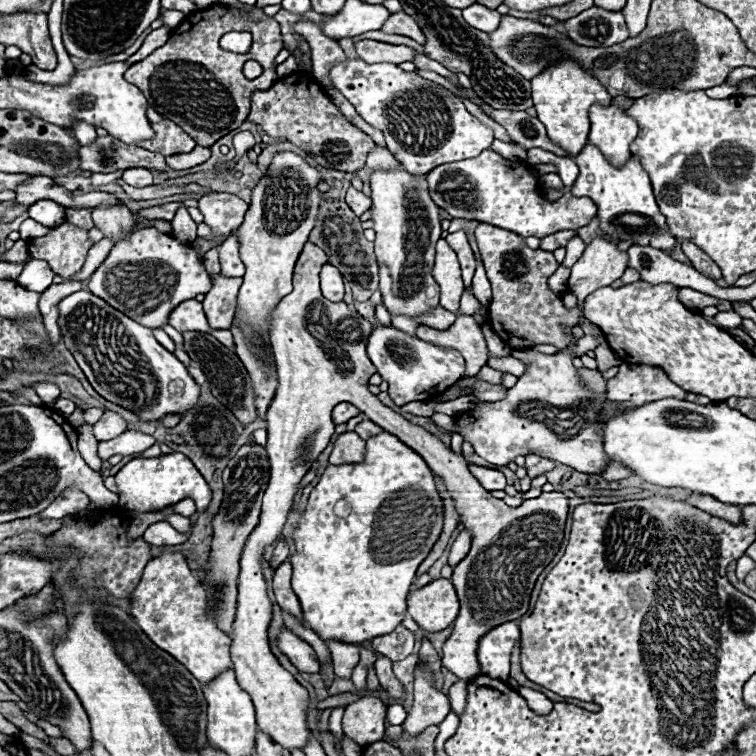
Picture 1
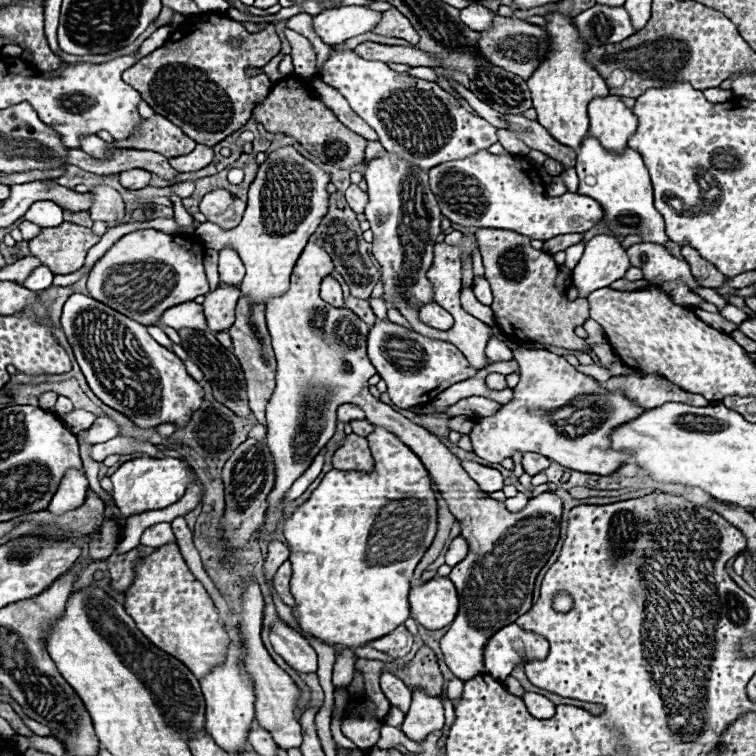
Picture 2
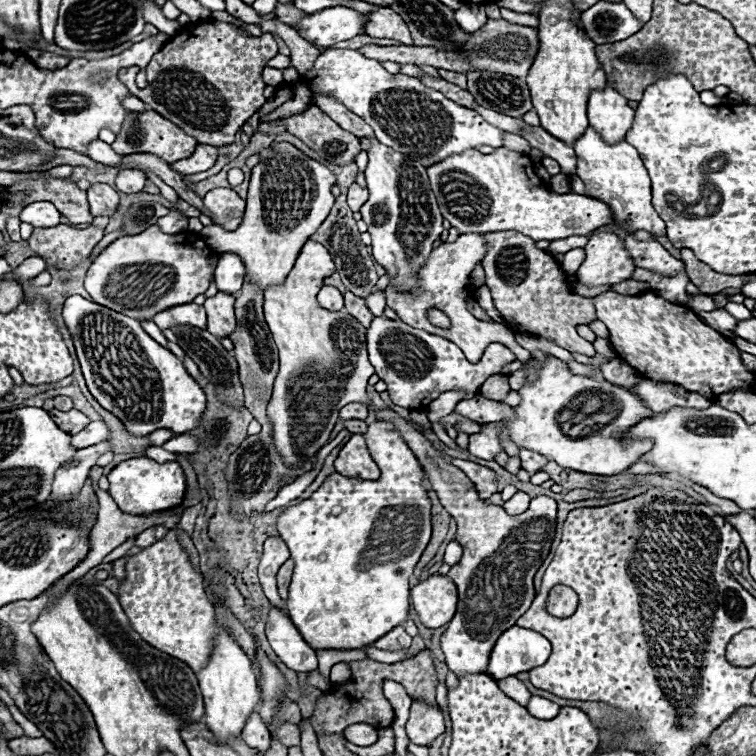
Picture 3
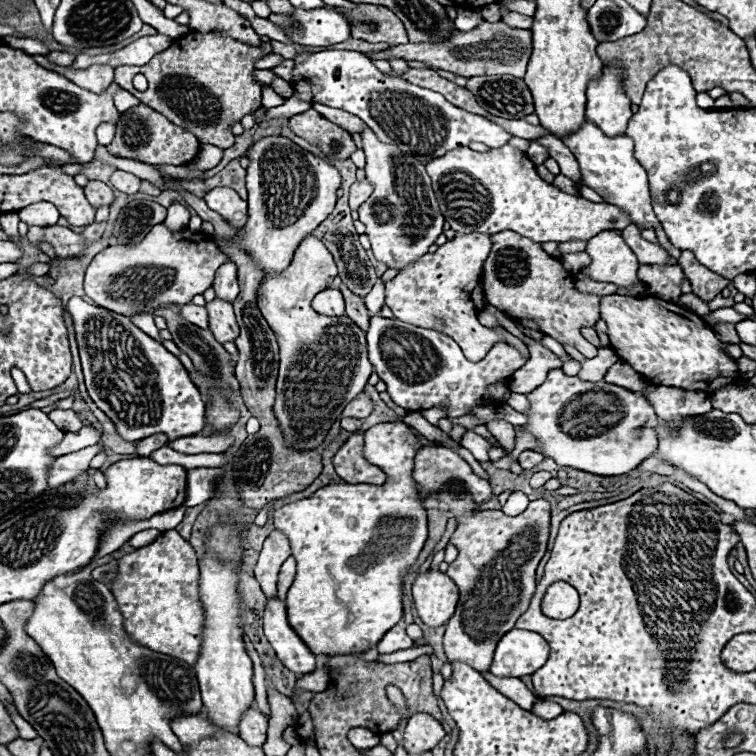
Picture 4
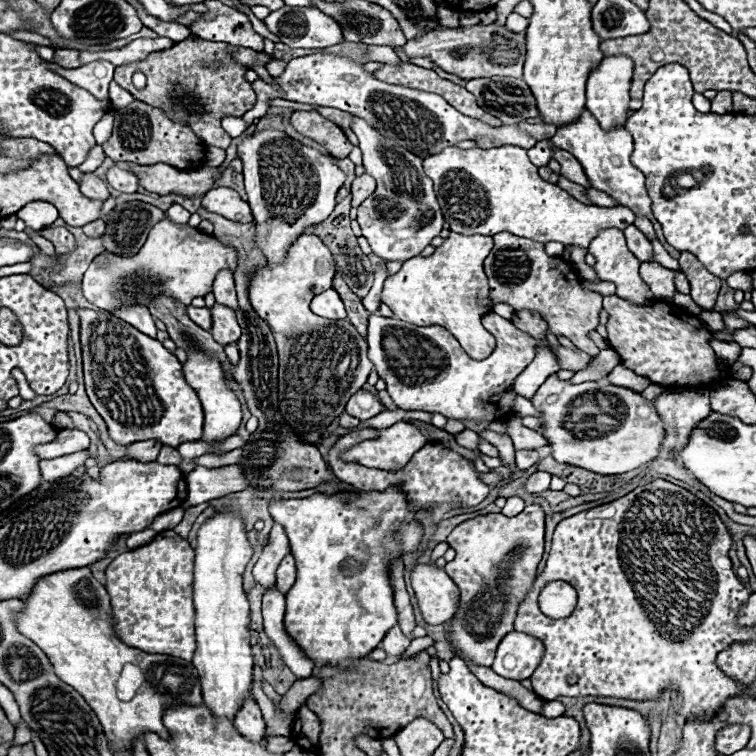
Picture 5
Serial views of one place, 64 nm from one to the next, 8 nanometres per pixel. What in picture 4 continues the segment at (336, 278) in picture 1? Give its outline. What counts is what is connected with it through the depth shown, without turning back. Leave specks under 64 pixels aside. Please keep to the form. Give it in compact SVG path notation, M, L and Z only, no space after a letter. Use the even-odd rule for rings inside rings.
M328 288L316 294L312 300L312 306L314 310L318 310L318 314L330 314L330 316L344 314L344 298L336 288Z

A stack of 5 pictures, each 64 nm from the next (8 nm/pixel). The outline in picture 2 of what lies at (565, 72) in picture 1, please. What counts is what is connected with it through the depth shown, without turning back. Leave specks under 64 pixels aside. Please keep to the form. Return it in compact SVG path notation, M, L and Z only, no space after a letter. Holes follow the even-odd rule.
M546 14L544 20L550 52L542 60L542 66L538 66L538 70L534 70L534 74L528 78L528 88L532 92L534 110L538 112L538 122L564 146L578 148L588 134L586 106L592 98L606 96L608 86L604 78L594 70L594 66L586 60L590 46L580 42L580 34L572 24L574 18L564 14Z

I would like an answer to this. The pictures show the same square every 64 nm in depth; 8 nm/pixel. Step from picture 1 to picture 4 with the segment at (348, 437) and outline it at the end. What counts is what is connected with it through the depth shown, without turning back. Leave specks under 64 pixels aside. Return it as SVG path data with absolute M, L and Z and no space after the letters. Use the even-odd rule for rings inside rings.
M356 432L338 448L338 452L332 458L336 474L350 484L382 486L386 482L386 474L380 468L374 468L372 464L364 464L362 442L364 432Z

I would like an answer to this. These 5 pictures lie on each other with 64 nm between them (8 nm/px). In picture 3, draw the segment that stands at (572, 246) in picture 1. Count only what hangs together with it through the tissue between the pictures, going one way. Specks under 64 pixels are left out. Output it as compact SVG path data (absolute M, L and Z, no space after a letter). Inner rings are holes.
M574 248L574 250L566 252L566 254L564 254L564 260L562 260L562 268L564 268L564 272L570 274L570 276L574 276L574 274L578 272L580 264L584 262L584 258L586 258L584 248Z

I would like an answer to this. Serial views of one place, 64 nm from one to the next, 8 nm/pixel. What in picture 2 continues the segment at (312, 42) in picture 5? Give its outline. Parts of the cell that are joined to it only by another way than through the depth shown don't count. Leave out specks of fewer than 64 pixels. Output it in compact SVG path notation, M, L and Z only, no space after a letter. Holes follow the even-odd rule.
M340 6L312 16L312 28L324 44L334 46L370 32L378 24L380 16L382 12L374 12L364 6Z

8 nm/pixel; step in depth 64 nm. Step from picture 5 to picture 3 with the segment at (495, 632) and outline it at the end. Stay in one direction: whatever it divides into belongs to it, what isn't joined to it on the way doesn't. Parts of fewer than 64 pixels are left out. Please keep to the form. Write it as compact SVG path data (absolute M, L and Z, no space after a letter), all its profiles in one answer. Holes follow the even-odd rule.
M380 410L376 416L382 422L392 422L400 430L402 438L424 466L424 472L428 472L432 490L436 490L442 506L458 522L454 540L464 552L460 562L450 568L448 576L458 586L460 600L454 618L442 634L446 664L460 676L466 672L486 672L490 650L494 648L498 634L514 626L534 600L532 580L538 566L550 552L556 524L556 500L548 496L532 498L530 508L518 516L508 516L502 506L486 506L484 500L478 500L474 484L458 468L444 462L438 454L440 450L436 450L420 430L392 410Z

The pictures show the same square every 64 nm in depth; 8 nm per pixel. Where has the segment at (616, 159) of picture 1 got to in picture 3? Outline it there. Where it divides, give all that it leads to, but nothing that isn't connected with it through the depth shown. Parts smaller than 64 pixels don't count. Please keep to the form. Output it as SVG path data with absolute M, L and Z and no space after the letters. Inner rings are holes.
M608 82L604 90L590 92L588 120L606 142L620 142L632 128L634 110L628 106L628 100Z

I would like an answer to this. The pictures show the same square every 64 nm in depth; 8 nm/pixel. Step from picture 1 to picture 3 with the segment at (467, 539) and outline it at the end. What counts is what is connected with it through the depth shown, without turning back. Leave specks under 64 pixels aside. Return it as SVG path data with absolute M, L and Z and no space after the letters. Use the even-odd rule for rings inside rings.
M450 542L446 546L446 552L444 552L444 562L454 566L460 560L460 556L462 556L462 546L458 542Z

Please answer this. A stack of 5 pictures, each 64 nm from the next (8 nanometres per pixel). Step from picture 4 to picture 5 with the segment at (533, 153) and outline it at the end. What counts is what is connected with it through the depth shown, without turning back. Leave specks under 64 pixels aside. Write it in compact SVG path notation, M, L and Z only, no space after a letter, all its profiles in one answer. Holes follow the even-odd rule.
M584 110L578 116L578 122L572 122L572 126L560 126L554 138L538 142L534 146L534 154L532 154L532 150L528 150L530 162L538 168L546 166L548 160L552 158L552 154L554 154L554 148L566 150L580 160L592 188L610 194L614 200L618 200L618 204L628 206L636 216L652 218L650 198L648 198L646 188L644 188L644 174L638 168L634 168L632 162L630 162L632 136L624 126L618 126L614 130L602 130L598 126L598 122L594 122L594 116L588 110Z

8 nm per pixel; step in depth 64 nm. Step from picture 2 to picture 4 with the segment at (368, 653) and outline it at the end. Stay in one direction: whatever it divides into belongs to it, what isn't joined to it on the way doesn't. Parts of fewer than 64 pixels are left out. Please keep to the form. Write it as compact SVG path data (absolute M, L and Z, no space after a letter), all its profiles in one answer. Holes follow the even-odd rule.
M429 645L412 647L408 650L400 650L398 652L392 652L392 654L380 654L380 662L388 662L388 664L396 664L400 662L407 662L416 659L422 654L432 655L433 649Z

